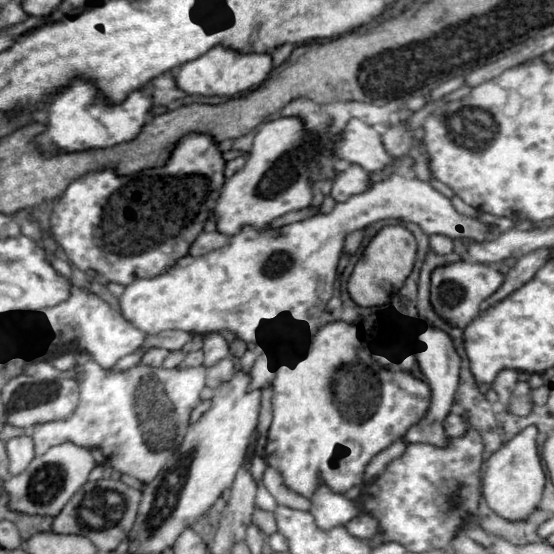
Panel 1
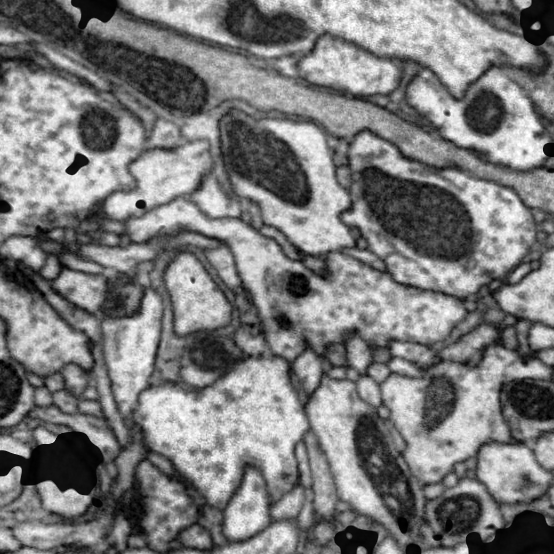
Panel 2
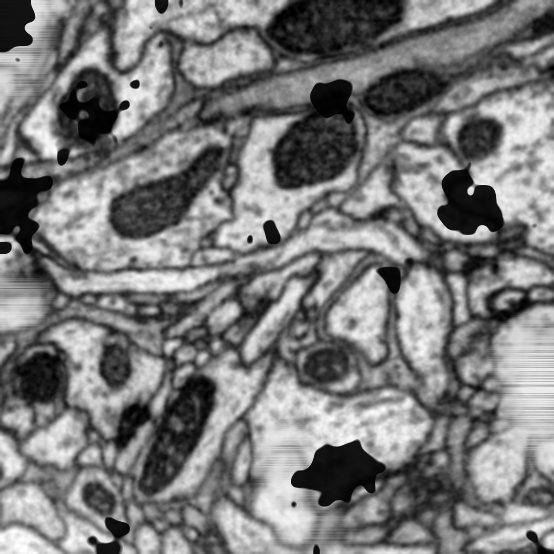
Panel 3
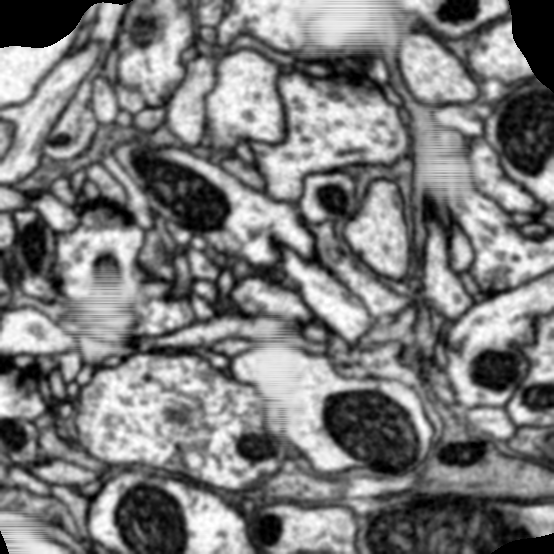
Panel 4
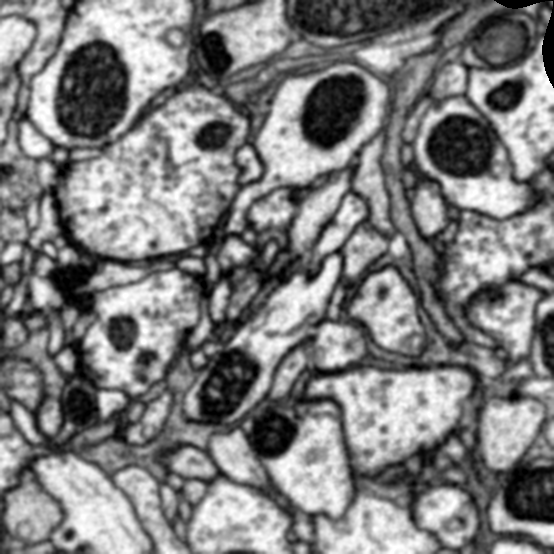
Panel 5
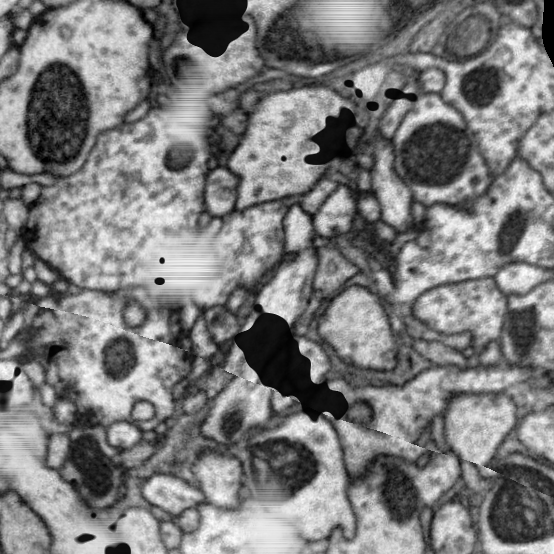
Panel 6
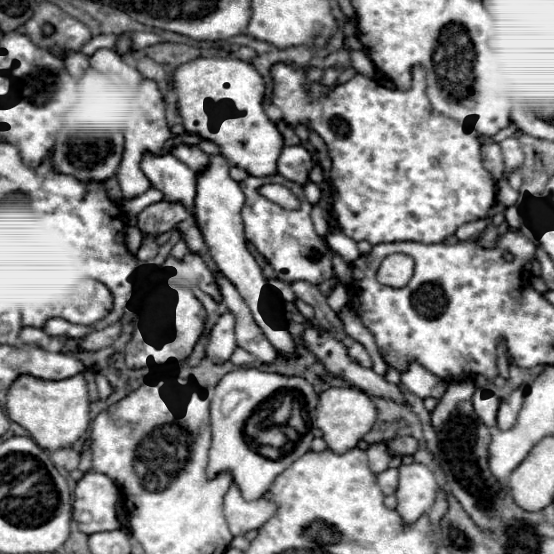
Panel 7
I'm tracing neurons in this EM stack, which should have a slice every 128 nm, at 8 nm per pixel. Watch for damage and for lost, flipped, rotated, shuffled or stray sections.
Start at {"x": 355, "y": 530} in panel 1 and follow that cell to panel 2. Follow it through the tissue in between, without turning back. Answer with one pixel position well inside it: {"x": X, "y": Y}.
{"x": 195, "y": 536}

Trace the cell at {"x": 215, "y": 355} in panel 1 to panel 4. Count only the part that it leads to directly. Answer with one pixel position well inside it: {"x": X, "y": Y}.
{"x": 254, "y": 296}

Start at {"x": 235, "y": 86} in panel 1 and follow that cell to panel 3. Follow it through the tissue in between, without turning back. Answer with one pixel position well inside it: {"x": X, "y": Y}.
{"x": 244, "y": 52}

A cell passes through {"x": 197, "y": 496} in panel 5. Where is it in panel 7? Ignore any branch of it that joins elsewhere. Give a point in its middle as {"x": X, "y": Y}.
{"x": 378, "y": 460}

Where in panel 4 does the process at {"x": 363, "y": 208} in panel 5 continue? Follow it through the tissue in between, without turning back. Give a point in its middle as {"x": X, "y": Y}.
{"x": 346, "y": 314}

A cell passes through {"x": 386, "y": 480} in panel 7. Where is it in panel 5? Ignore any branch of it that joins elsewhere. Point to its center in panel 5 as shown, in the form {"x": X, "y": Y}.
{"x": 169, "y": 496}

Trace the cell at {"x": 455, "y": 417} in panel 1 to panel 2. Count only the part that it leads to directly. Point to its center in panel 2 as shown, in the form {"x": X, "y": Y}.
{"x": 95, "y": 430}

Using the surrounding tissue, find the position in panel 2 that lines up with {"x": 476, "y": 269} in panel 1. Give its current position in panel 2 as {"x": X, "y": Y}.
{"x": 93, "y": 279}

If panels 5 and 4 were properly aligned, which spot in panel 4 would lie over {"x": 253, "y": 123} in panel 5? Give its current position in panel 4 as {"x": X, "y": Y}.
{"x": 297, "y": 452}

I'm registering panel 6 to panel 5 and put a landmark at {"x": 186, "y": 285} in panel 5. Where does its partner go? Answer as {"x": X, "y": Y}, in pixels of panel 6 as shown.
{"x": 162, "y": 322}

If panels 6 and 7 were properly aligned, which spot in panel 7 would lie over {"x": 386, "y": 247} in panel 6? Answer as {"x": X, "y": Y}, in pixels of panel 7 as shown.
{"x": 137, "y": 235}

